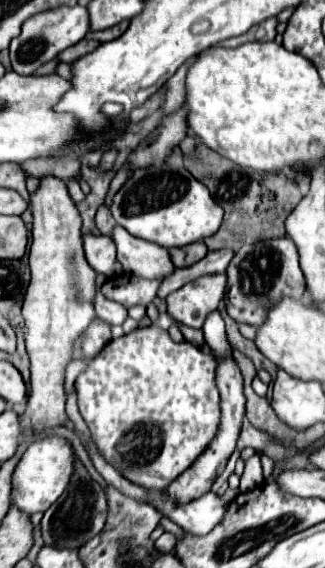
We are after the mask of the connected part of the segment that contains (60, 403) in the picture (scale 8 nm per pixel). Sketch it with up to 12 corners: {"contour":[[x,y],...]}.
{"contour":[[60,178],[30,196],[22,316],[34,430],[62,426],[64,368],[94,314],[96,272]]}

